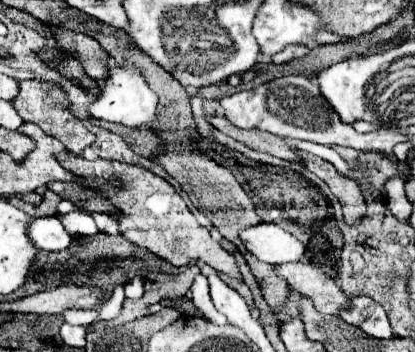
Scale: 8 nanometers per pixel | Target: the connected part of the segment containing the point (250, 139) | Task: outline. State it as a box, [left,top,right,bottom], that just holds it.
[209,116,299,162]

